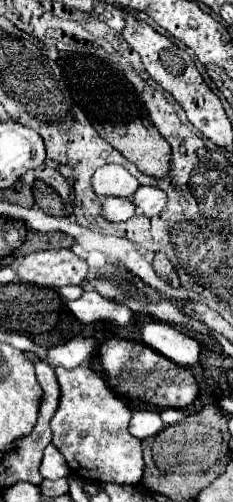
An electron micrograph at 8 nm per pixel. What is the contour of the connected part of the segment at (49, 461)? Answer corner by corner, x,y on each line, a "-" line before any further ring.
48,446
44,452
42,466
40,466
40,474
48,480
58,480
58,478
64,478
68,472
70,470
64,456
56,450
56,446

